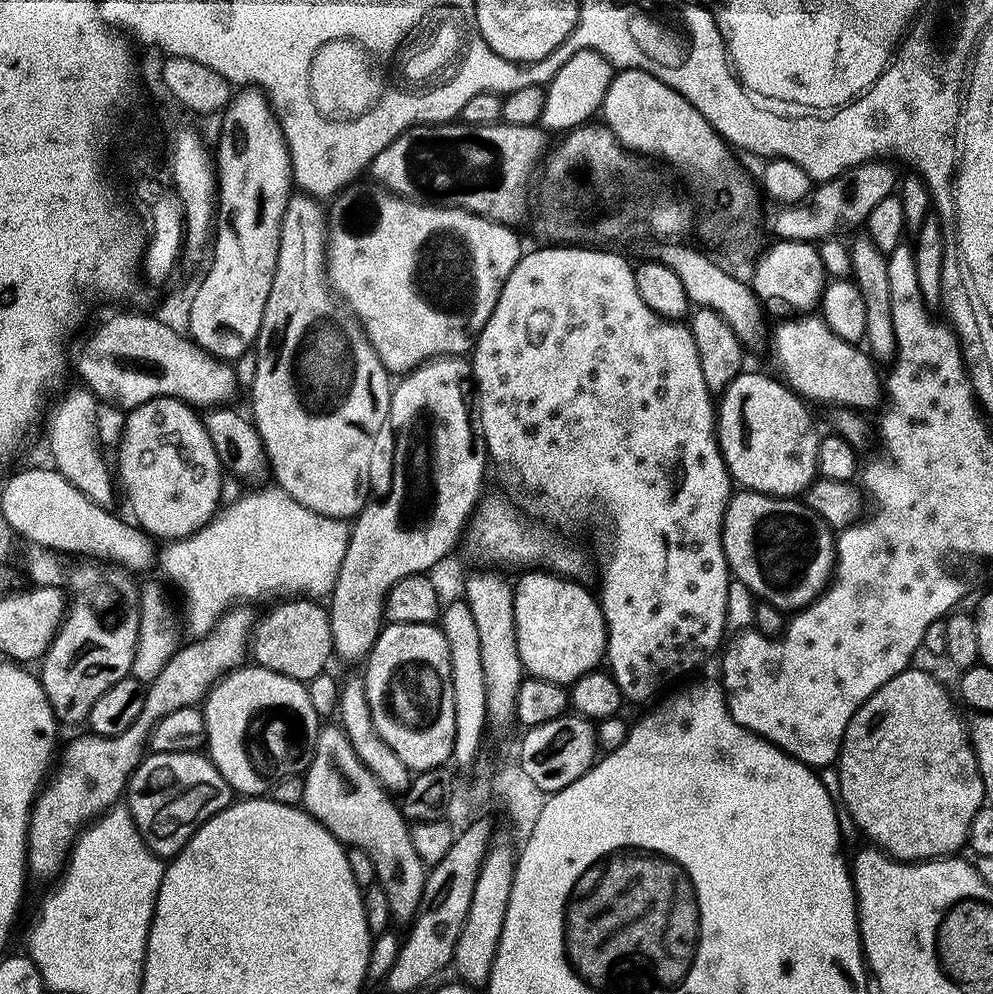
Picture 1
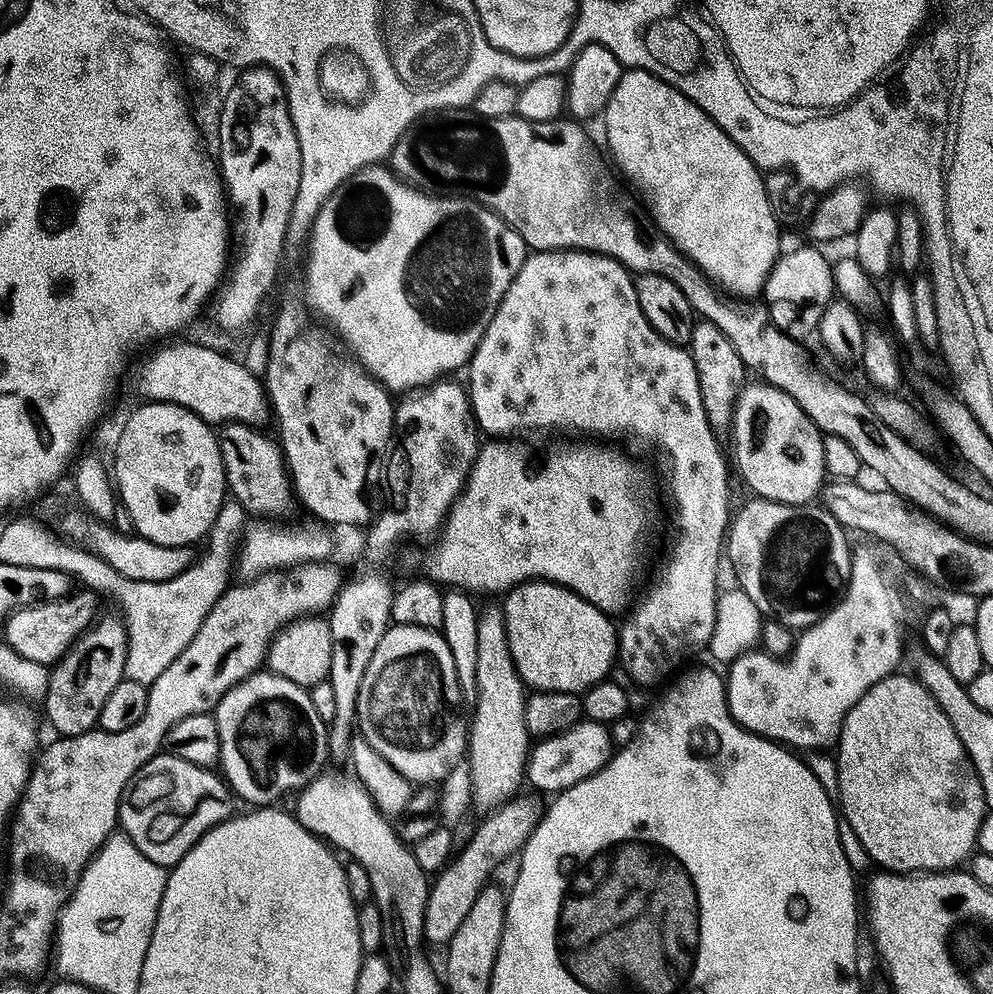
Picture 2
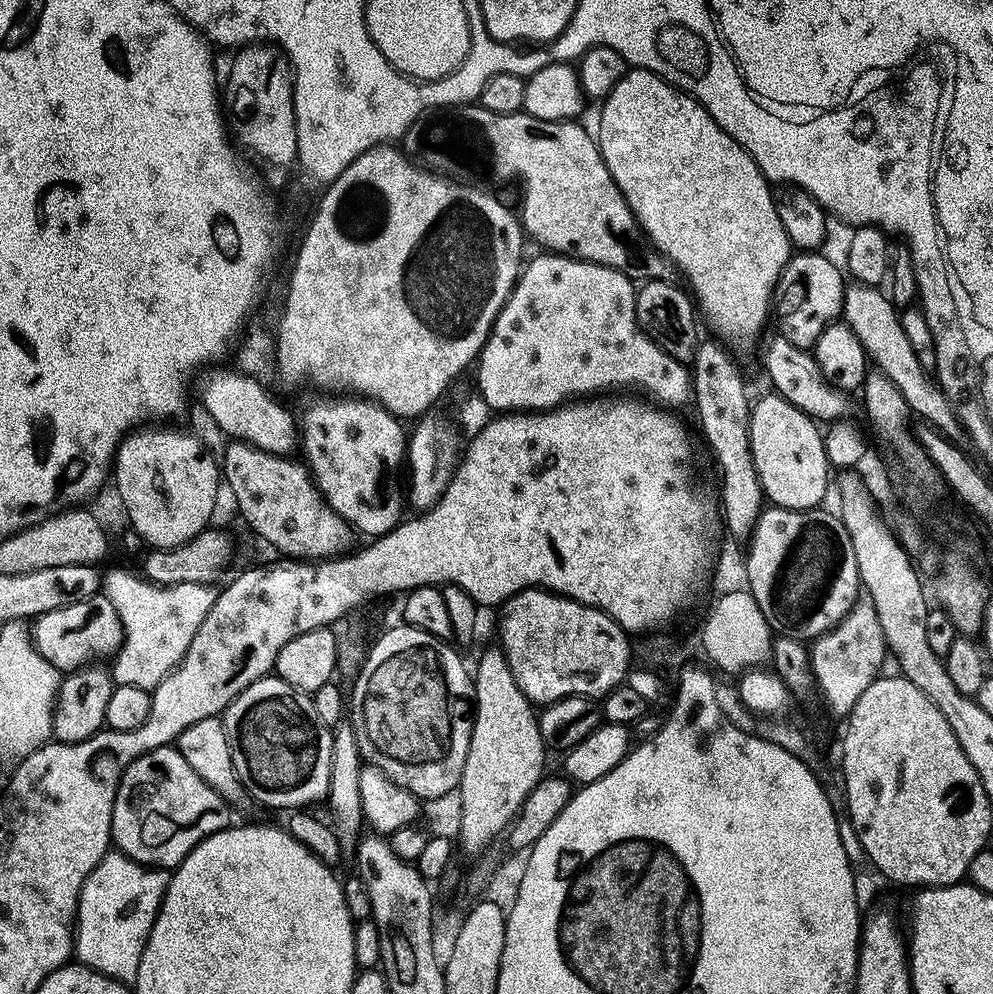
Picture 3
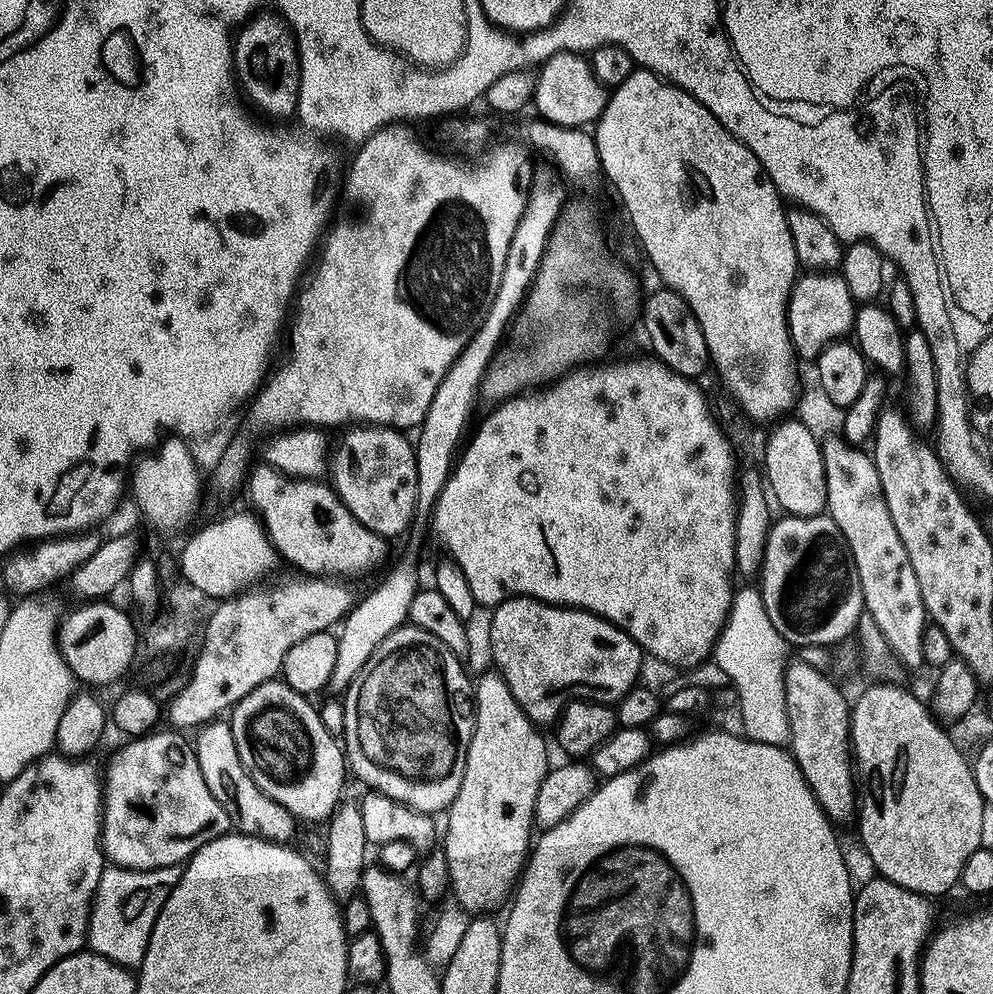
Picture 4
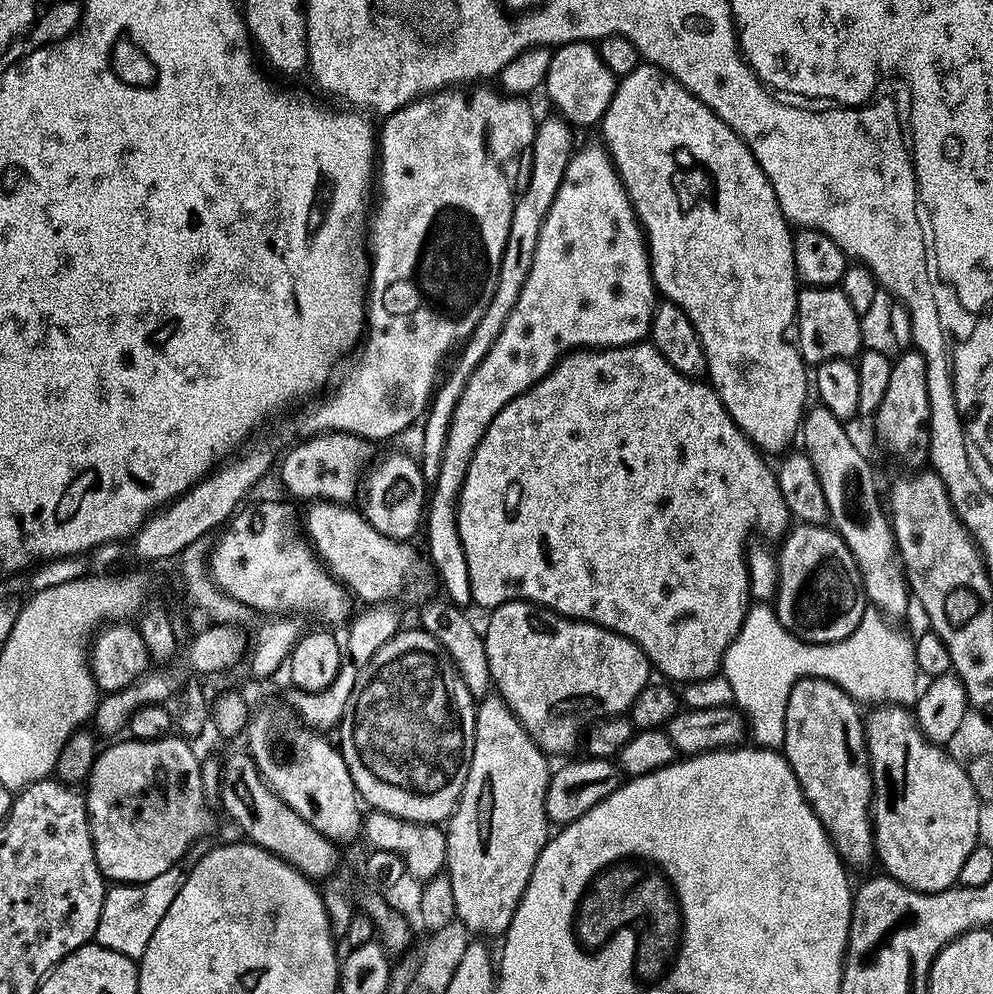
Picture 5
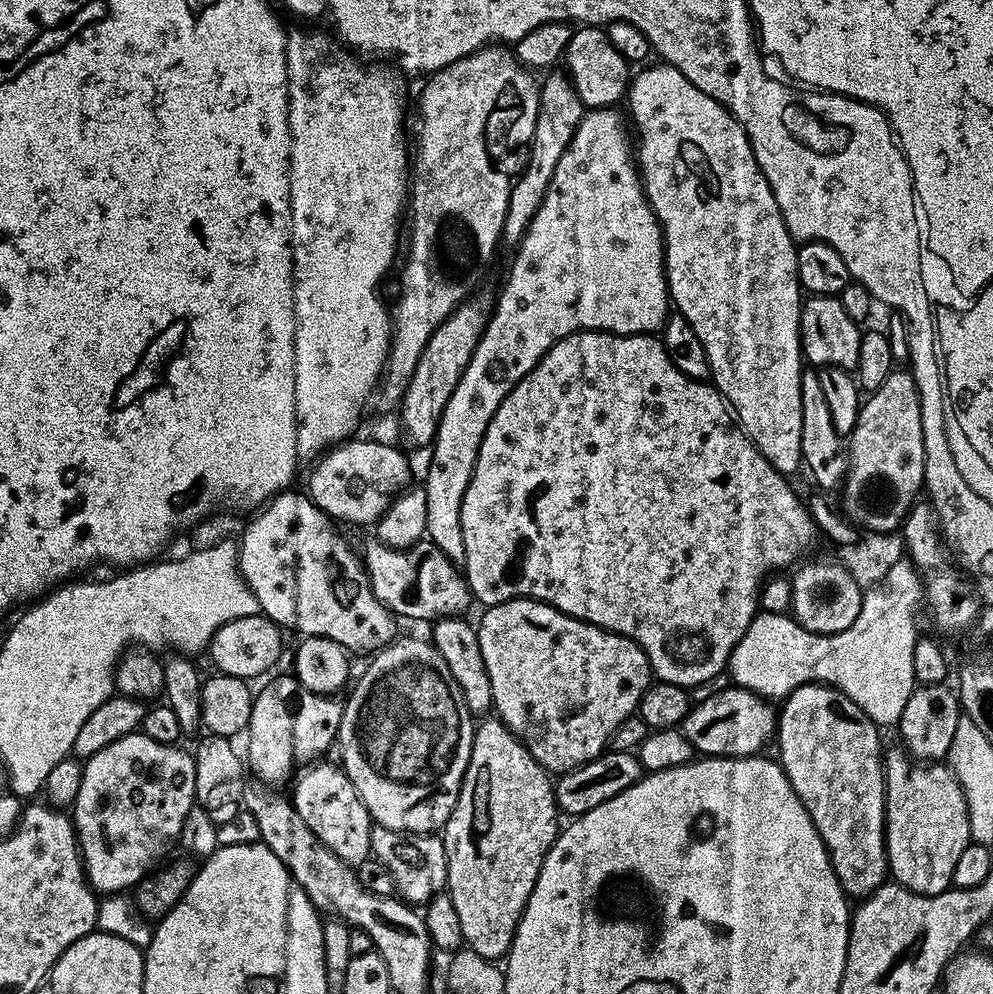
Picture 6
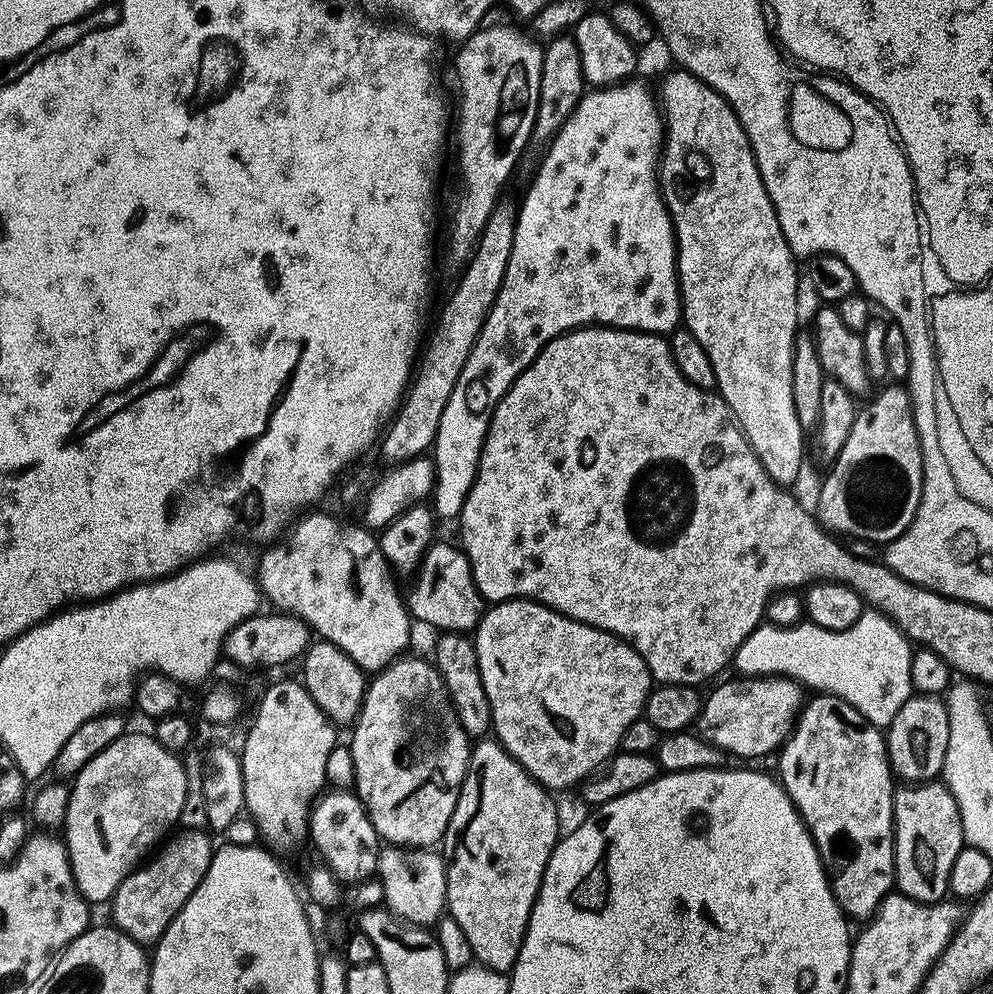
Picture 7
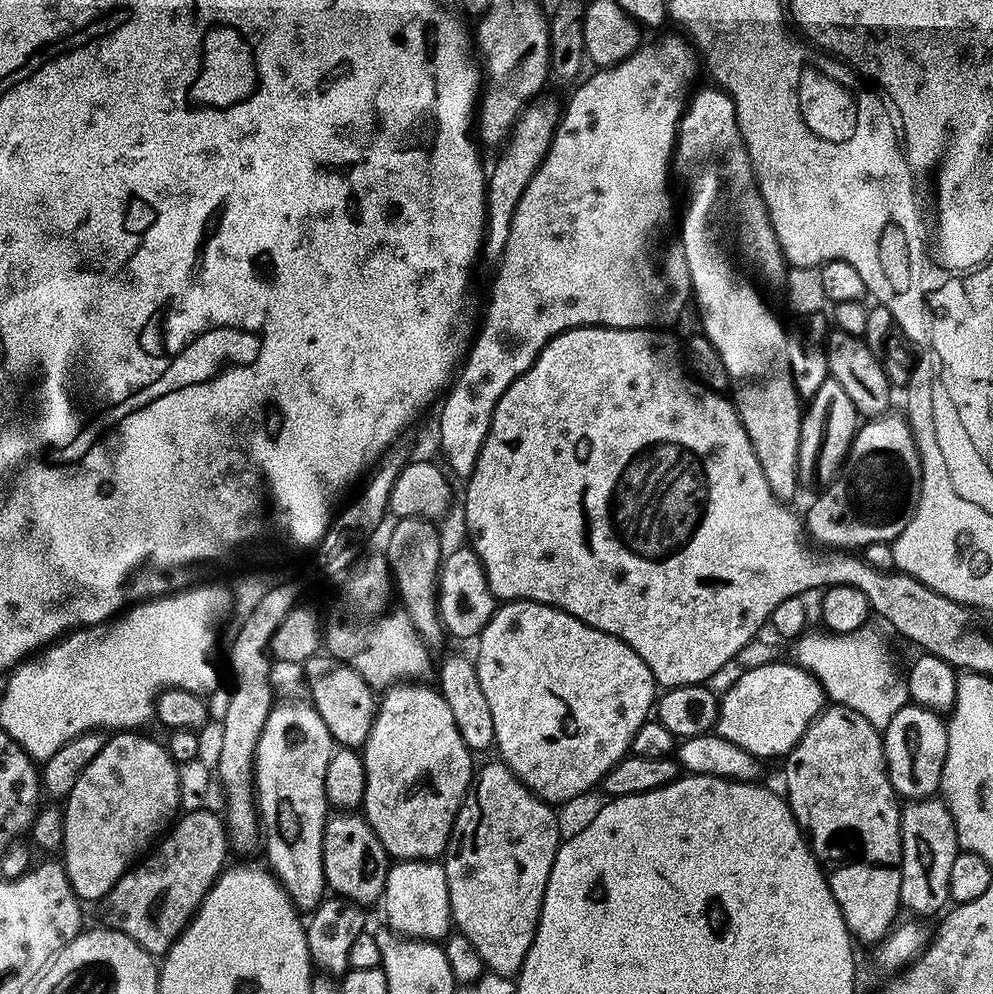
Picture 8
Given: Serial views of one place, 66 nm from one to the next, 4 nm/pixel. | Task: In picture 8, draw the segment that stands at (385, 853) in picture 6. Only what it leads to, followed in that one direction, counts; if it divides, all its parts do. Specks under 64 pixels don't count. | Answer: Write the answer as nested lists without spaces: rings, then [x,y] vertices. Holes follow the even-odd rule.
[[[396,860],[395,863],[389,867],[386,874],[386,886],[384,887],[384,894],[382,897],[382,905],[384,904],[384,916],[388,919],[387,927],[395,932],[397,936],[406,936],[410,940],[430,940],[433,942],[440,942],[445,939],[453,931],[454,925],[452,923],[452,911],[450,910],[450,886],[446,886],[446,870],[443,863],[436,860]]]

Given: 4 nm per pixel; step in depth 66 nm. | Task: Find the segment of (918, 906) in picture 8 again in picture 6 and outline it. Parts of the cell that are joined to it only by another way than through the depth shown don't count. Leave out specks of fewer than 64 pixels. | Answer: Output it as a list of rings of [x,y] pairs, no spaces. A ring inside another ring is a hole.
[[[903,747],[887,749],[883,757],[884,762],[884,845],[888,848],[888,870],[891,879],[900,884],[903,888],[914,890],[918,894],[933,896],[942,894],[947,888],[953,887],[952,875],[954,868],[958,863],[958,858],[966,850],[969,844],[973,843],[970,830],[970,814],[967,810],[966,794],[963,792],[962,785],[959,784],[958,778],[952,769],[944,762],[917,762]]]

